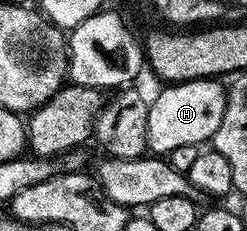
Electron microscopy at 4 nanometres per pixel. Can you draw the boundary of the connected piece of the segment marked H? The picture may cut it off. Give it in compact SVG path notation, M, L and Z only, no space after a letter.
M218 79L184 80L172 83L156 100L150 101L147 109L149 130L147 146L152 153L170 154L177 146L203 146L205 142L214 141L217 126L221 126L221 118L225 118L228 89L223 88Z

